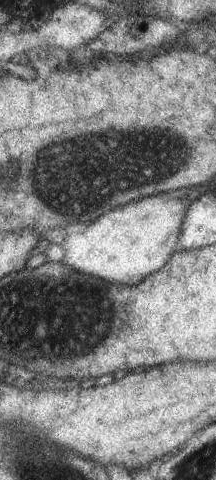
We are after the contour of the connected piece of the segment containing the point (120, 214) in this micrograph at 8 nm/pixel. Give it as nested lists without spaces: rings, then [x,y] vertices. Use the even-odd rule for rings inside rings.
[[[155,195],[109,211],[97,223],[69,229],[61,246],[65,251],[62,261],[87,275],[117,284],[137,285],[169,263],[190,207],[191,202],[181,197],[167,199]]]

